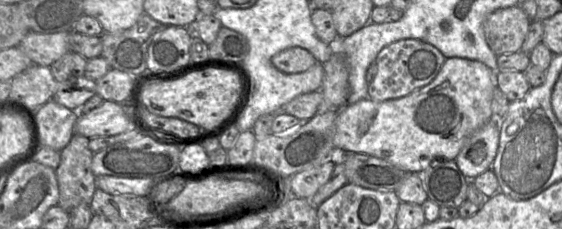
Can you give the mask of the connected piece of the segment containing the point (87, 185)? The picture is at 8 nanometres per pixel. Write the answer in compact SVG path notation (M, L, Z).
M74 133L69 143L60 151L60 163L55 169L59 187L58 205L70 212L80 203L91 203L96 190L96 176L92 172L93 152L89 149L89 140L83 135Z

